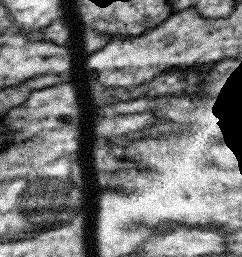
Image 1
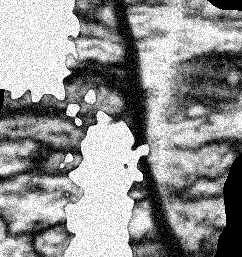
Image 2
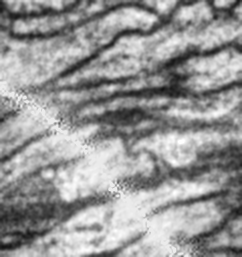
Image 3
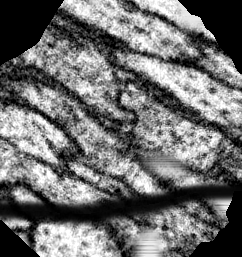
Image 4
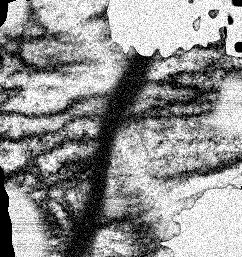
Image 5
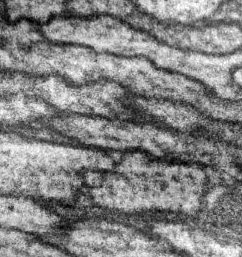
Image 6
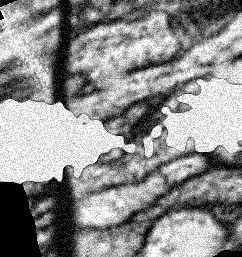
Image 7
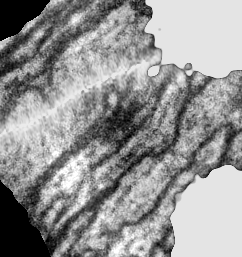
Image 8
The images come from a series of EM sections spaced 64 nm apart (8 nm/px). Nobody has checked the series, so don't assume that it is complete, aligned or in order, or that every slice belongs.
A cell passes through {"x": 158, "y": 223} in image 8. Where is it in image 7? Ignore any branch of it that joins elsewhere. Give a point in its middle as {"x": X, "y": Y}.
{"x": 100, "y": 209}

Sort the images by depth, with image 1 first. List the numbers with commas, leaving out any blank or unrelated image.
1, 2, 3, 4, 5, 6, 7, 8

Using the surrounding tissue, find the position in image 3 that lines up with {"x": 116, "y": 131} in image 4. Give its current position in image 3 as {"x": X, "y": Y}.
{"x": 132, "y": 134}

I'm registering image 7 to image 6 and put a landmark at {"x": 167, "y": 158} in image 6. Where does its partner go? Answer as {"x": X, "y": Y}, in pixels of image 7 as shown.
{"x": 136, "y": 80}

